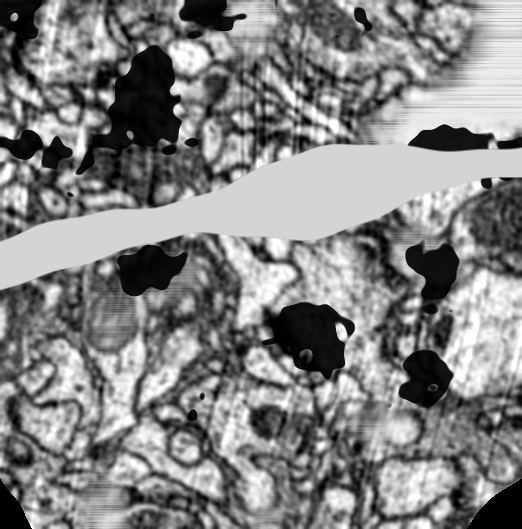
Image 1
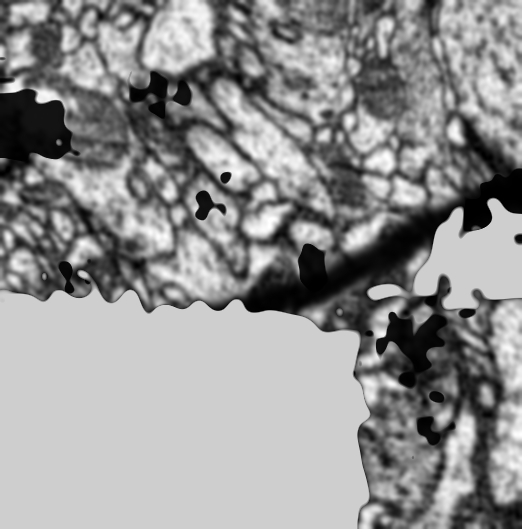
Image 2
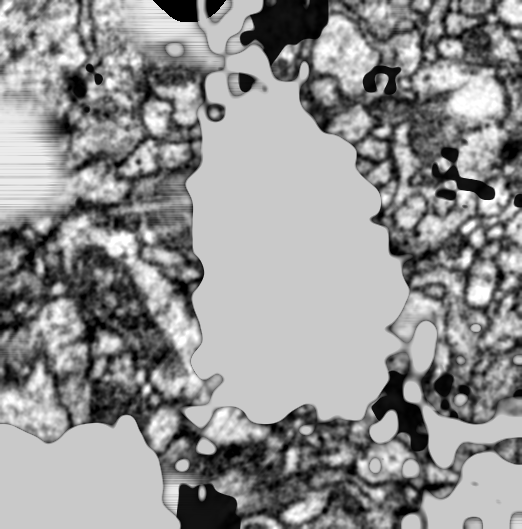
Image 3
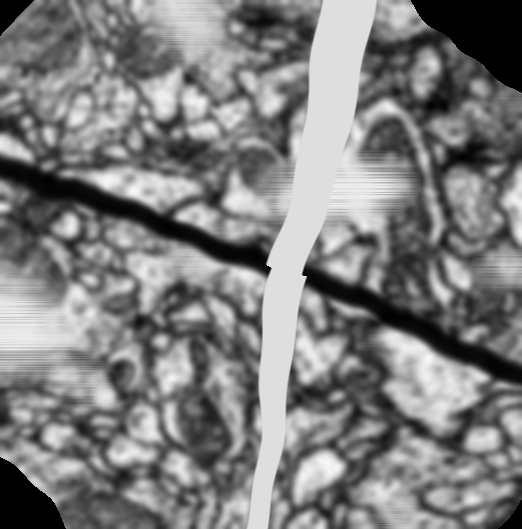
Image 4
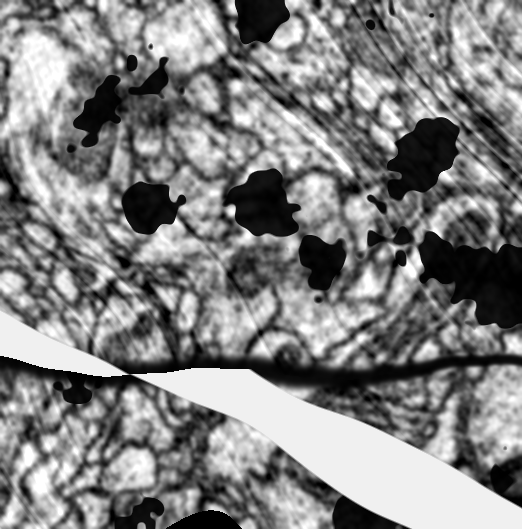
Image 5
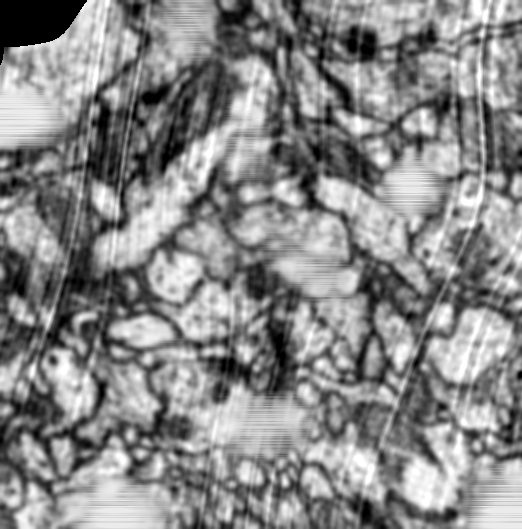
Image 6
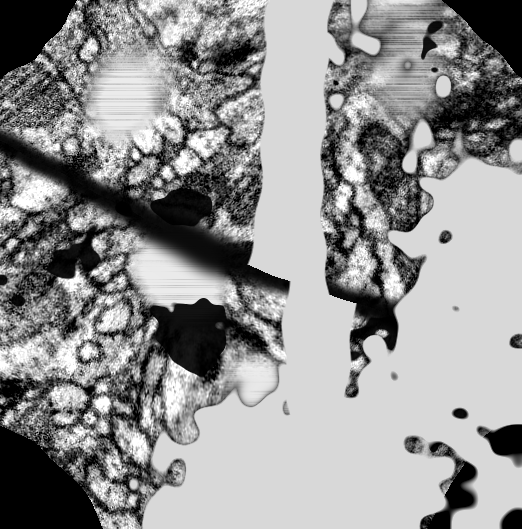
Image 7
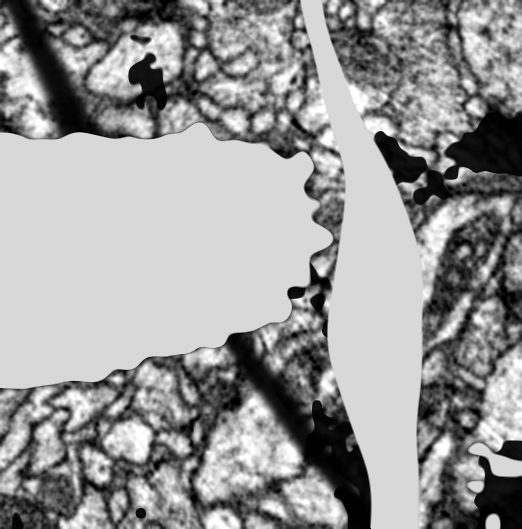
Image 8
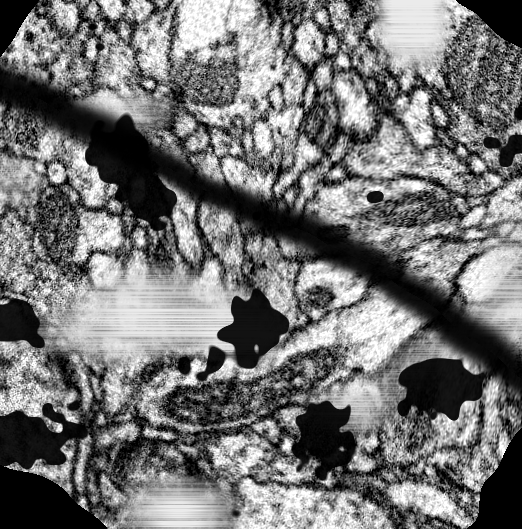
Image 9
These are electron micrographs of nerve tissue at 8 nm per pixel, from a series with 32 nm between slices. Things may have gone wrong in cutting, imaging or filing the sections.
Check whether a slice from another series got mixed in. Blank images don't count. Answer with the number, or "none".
1

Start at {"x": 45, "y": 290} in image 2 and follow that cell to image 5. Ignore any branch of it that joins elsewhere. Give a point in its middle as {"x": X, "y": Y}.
{"x": 13, "y": 285}

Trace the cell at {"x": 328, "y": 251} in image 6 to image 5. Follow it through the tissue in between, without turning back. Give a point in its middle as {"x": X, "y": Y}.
{"x": 311, "y": 196}

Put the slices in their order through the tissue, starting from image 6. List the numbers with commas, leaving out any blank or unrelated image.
6, 3, 7, 9, 5, 4, 8, 2

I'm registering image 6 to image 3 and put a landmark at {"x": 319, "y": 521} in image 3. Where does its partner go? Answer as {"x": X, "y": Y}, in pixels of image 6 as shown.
{"x": 3, "y": 315}

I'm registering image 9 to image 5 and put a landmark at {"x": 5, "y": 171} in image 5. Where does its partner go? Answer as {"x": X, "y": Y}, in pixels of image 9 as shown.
{"x": 274, "y": 1}

